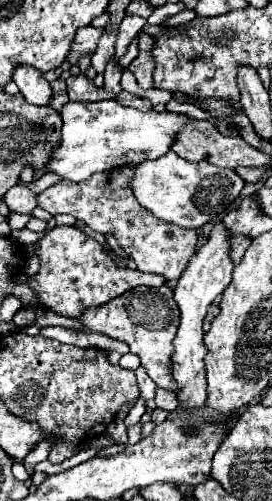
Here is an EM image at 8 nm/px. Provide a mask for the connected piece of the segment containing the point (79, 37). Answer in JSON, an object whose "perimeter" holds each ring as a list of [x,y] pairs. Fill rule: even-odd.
{"perimeter":[[[87,25],[83,29],[77,31],[73,43],[71,43],[71,51],[67,55],[67,61],[71,65],[77,65],[85,55],[91,55],[97,51],[97,41],[99,37],[105,33],[105,27],[93,27],[93,25]]]}

